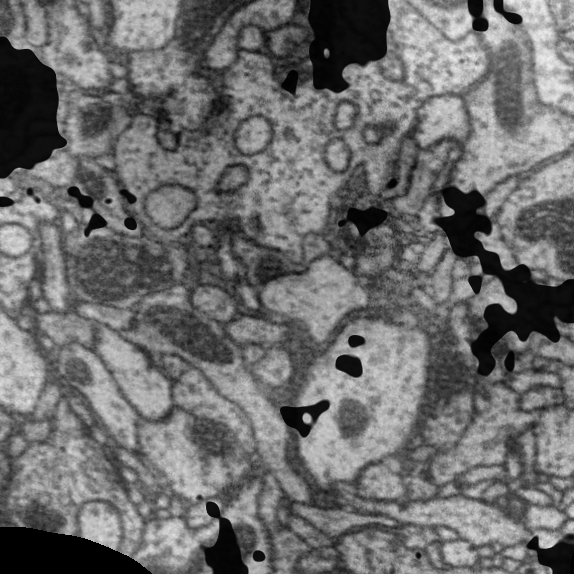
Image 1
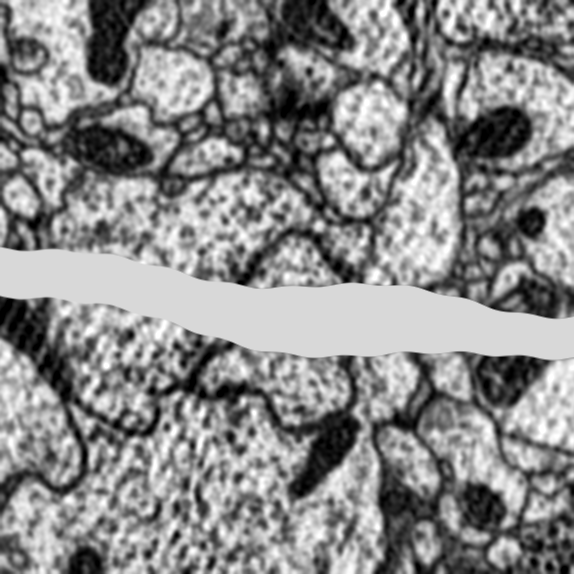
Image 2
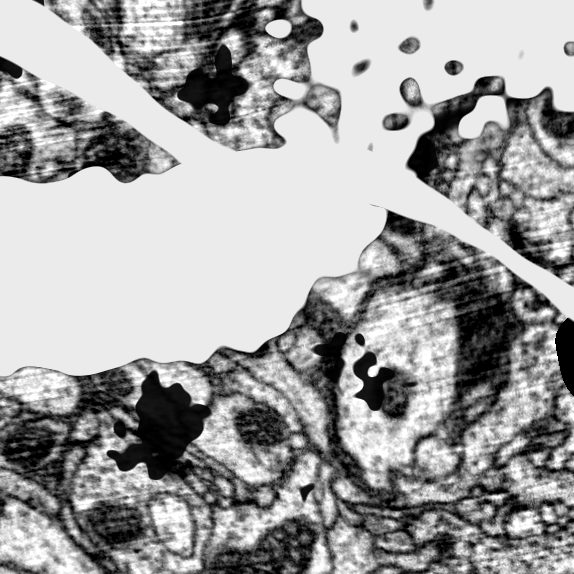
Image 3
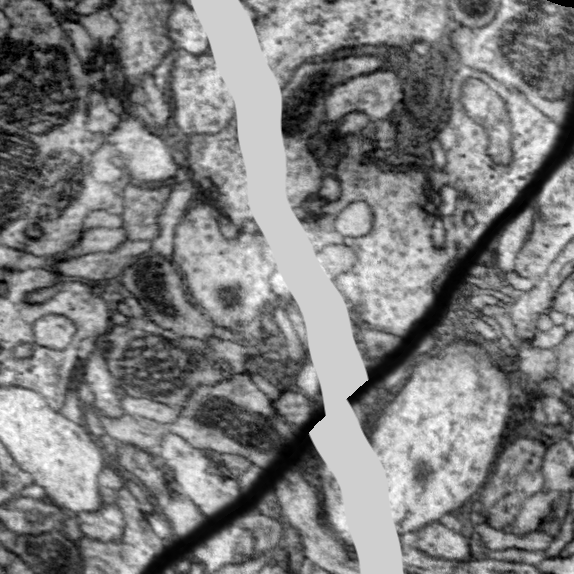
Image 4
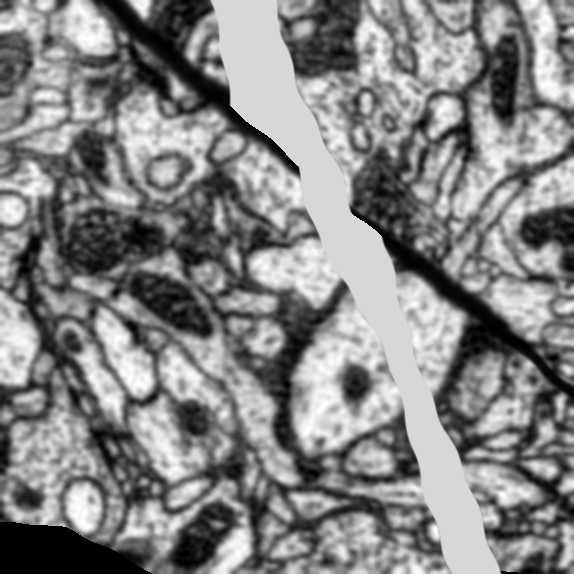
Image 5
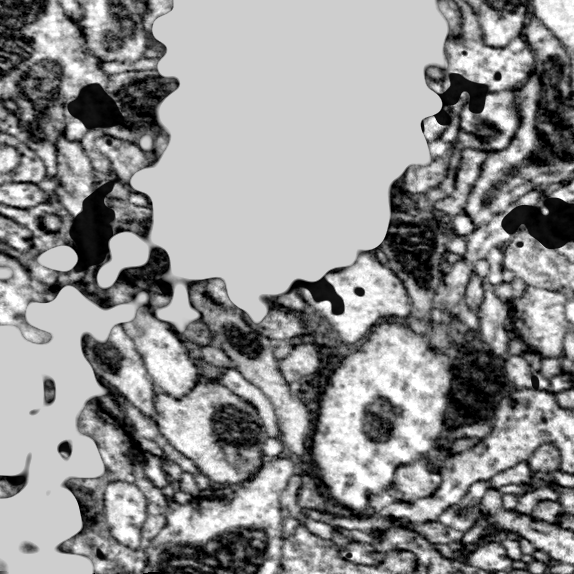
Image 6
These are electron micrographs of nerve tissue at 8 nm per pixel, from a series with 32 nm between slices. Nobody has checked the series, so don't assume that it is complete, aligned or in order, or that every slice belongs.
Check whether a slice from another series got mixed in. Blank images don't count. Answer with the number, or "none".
2

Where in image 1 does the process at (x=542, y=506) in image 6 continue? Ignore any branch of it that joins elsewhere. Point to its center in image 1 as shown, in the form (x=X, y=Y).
(x=536, y=517)

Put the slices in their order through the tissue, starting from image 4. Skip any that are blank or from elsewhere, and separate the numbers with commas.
4, 5, 1, 3, 6

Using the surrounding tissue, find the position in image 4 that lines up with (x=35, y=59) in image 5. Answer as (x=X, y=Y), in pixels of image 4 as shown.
(x=87, y=180)

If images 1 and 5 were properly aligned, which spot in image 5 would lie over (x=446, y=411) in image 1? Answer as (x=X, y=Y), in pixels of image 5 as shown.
(x=475, y=376)

